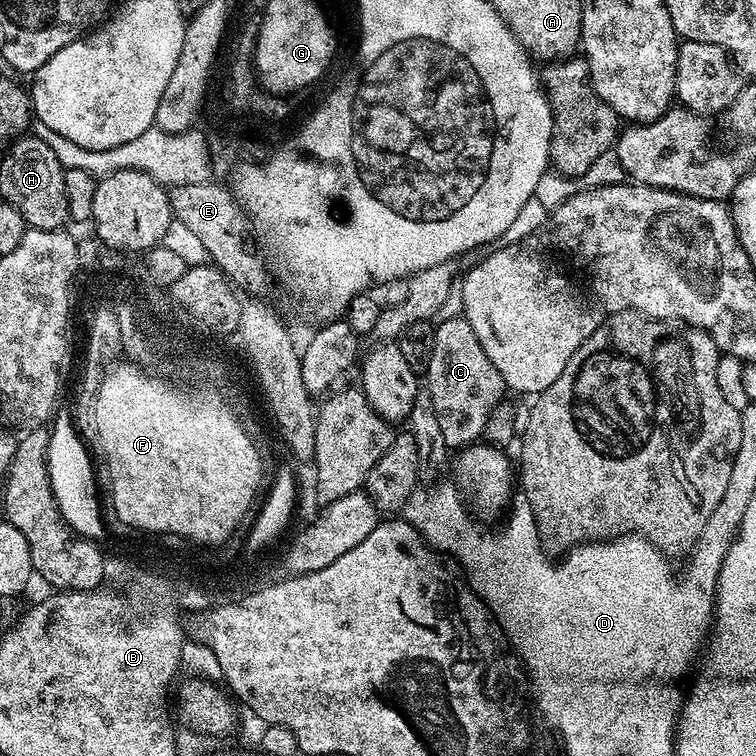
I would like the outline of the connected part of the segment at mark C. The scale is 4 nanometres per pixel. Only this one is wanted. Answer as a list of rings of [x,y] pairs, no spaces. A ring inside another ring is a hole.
[[[463,315],[449,320],[441,320],[436,324],[434,334],[434,354],[430,354],[430,366],[426,373],[426,391],[434,402],[434,415],[438,417],[438,430],[442,430],[442,438],[449,449],[459,450],[477,443],[484,435],[486,418],[505,399],[506,389],[502,382],[502,374],[494,370],[494,362],[486,358],[486,350],[482,350],[482,342],[474,334],[470,322],[466,322]]]

